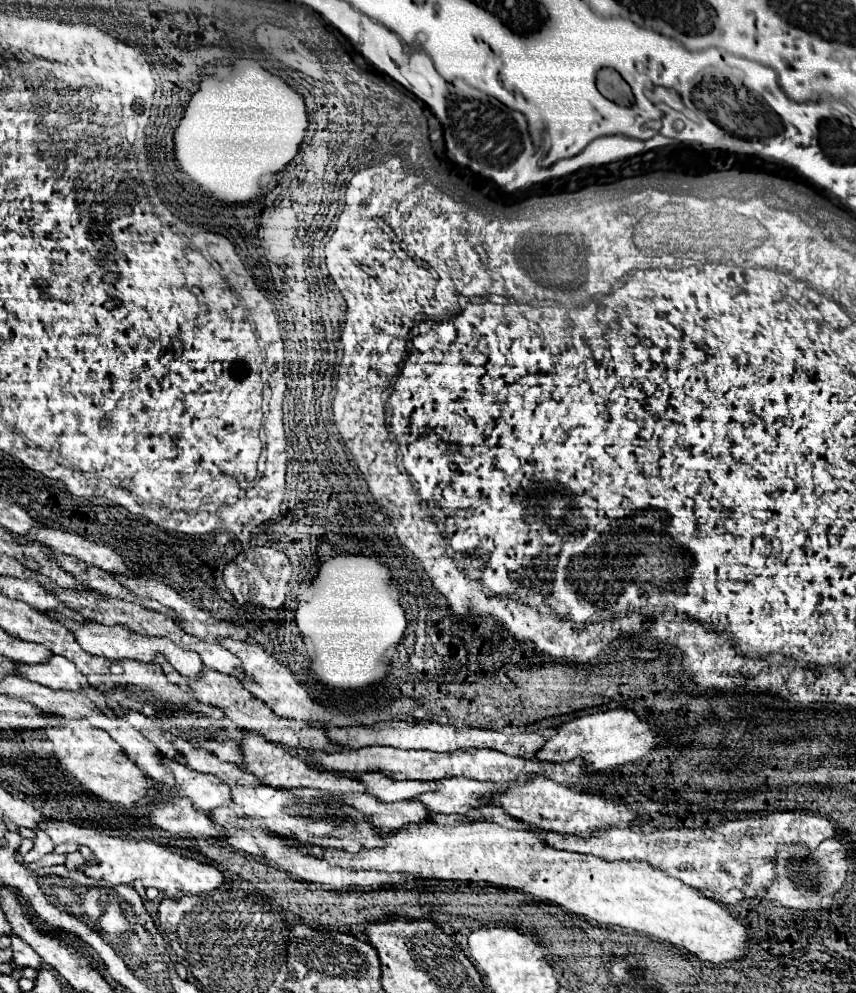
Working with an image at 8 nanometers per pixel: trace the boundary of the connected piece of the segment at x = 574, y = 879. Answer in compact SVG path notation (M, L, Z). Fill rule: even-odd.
M423 822L423 824L405 824L405 828L399 828L387 834L381 832L379 838L385 842L385 846L381 848L371 848L371 850L363 848L357 854L351 854L347 850L327 850L323 852L323 856L317 856L317 858L323 858L329 866L343 866L343 868L353 868L353 870L369 868L371 864L371 870L399 872L399 874L409 874L417 878L435 878L435 880L449 880L449 882L487 882L499 888L517 888L527 894L533 894L539 900L561 904L569 912L585 916L587 920L593 920L597 924L621 926L621 928L643 932L663 942L671 942L699 956L701 960L709 960L713 964L725 964L727 960L741 958L743 944L749 938L745 926L739 920L735 920L721 904L681 884L681 880L665 876L661 870L655 870L653 866L645 862L637 862L637 860L609 862L593 854L555 850L543 844L543 840L539 840L537 836L533 836L533 832L527 832L527 830L507 830L491 822L459 824L459 826L449 826L449 828Z

